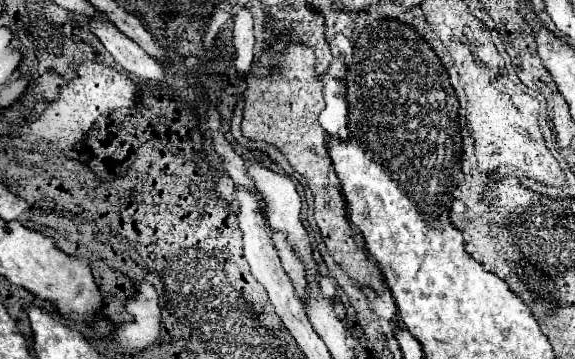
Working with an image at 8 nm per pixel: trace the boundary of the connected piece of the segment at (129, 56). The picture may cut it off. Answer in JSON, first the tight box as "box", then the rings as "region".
{"box":[90,20,166,82],"region":[[[92,20],[90,28],[124,70],[128,70],[130,74],[134,74],[142,80],[150,80],[150,82],[166,80],[166,72],[164,72],[162,64],[158,60],[154,60],[152,56],[148,56],[134,40],[124,36],[110,22]]]}

